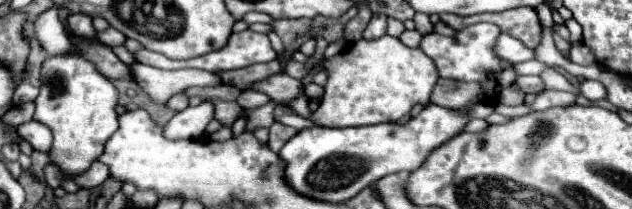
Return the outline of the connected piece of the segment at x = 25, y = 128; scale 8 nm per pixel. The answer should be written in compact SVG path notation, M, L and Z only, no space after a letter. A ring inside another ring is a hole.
M28 121L28 123L20 125L18 133L22 133L22 137L26 137L26 141L32 145L34 151L46 153L52 145L50 129L46 129L46 125L38 125L36 121Z

